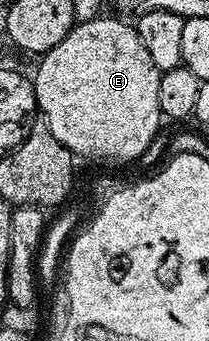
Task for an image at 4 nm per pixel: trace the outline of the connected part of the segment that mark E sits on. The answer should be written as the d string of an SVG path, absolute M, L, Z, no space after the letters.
M121 17L118 18L90 18L87 22L79 21L70 29L68 36L64 36L64 40L60 40L60 44L56 44L56 48L52 48L47 54L41 55L39 62L42 63L39 64L38 71L32 74L41 117L48 124L52 136L56 136L56 140L60 140L60 144L67 146L70 153L75 156L83 154L86 158L138 158L153 144L154 137L158 134L158 125L163 125L164 122L160 108L162 71L156 68L156 64L152 64L152 56L148 56L144 44L140 44L137 29L131 23L129 26L128 23L121 22L121 20L126 21Z

